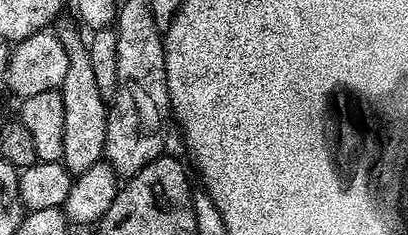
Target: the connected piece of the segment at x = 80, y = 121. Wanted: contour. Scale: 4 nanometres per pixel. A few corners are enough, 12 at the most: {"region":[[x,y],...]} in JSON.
{"region":[[58,34],[68,57],[62,162],[78,176],[105,158],[109,104],[86,39]]}

